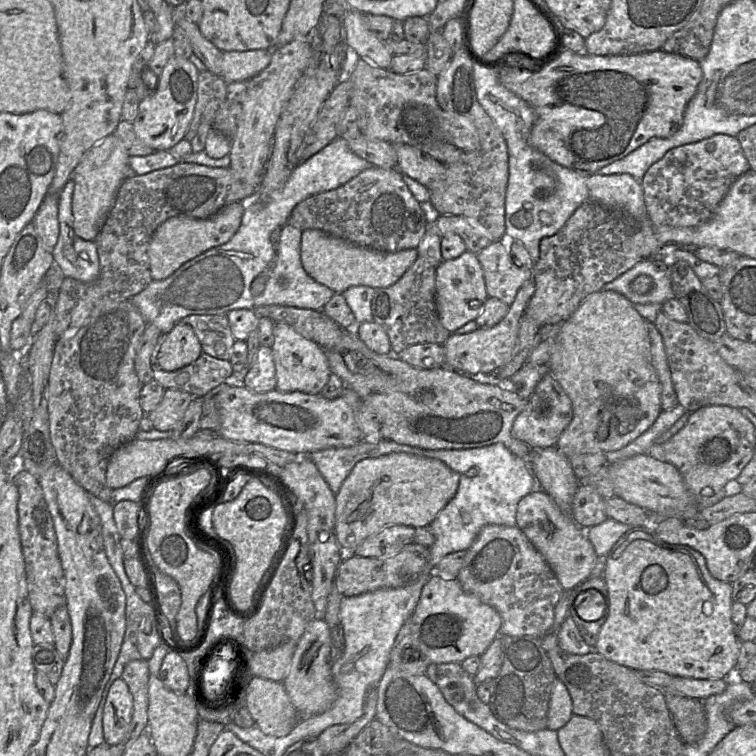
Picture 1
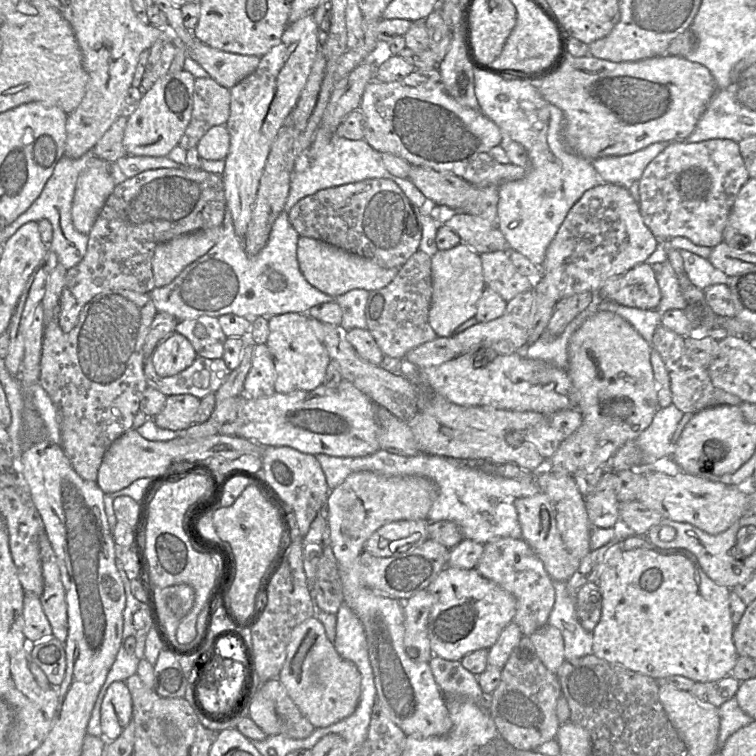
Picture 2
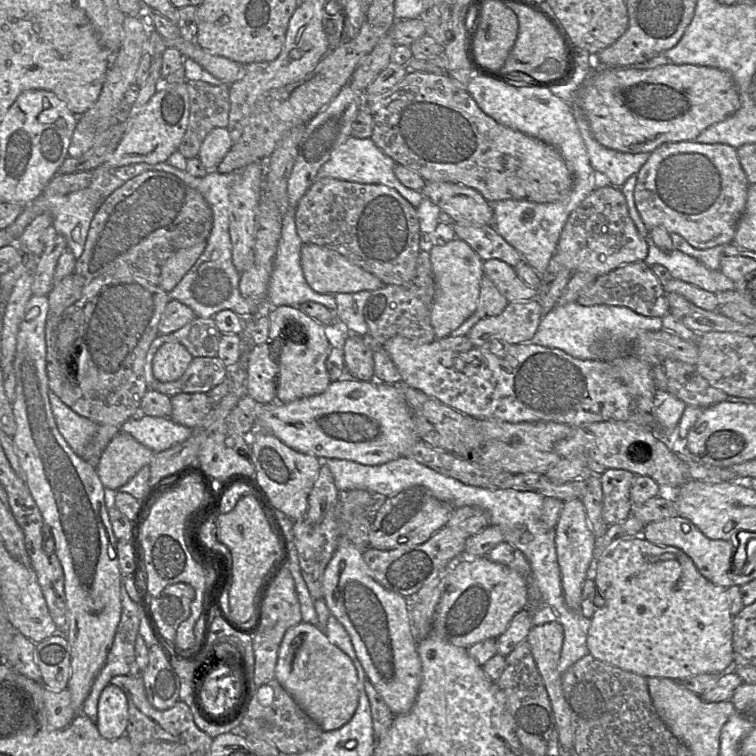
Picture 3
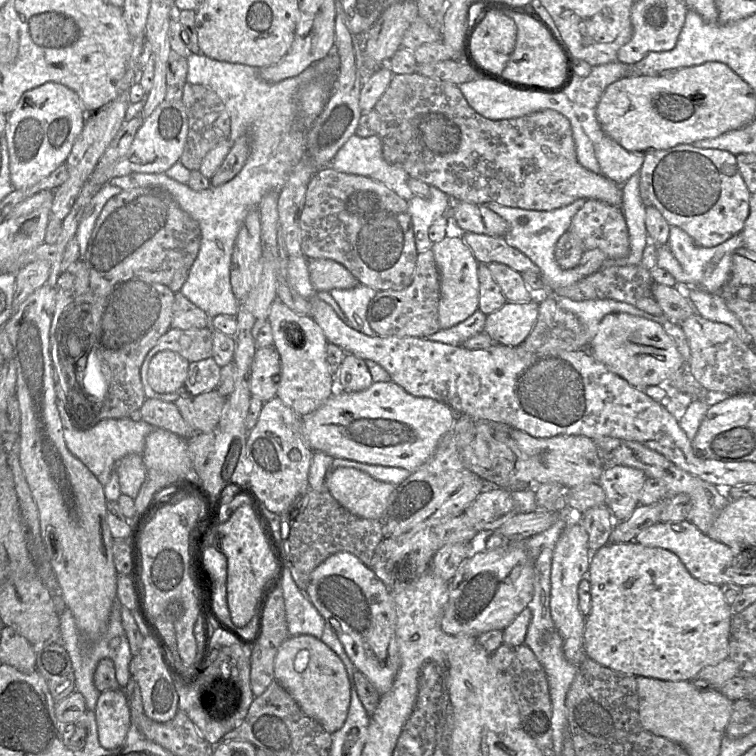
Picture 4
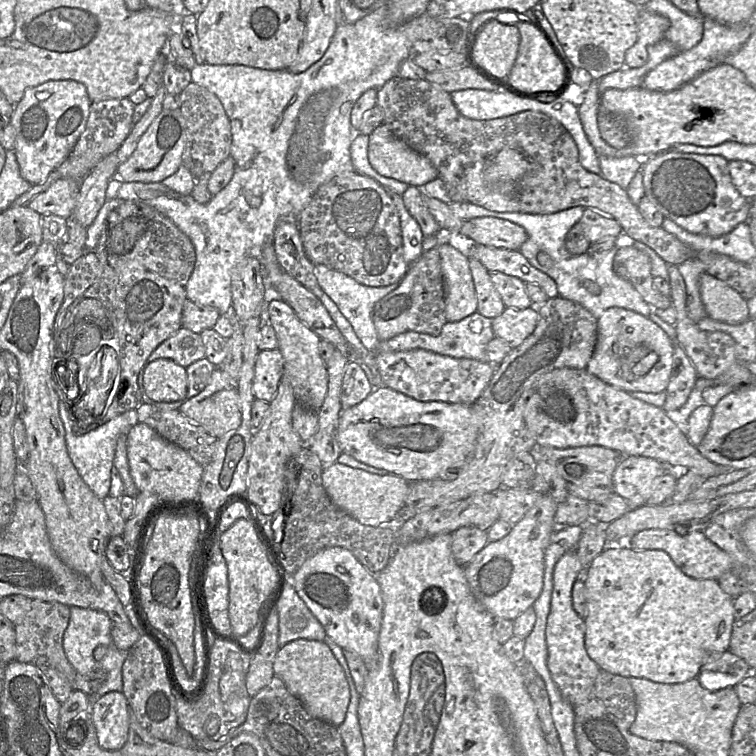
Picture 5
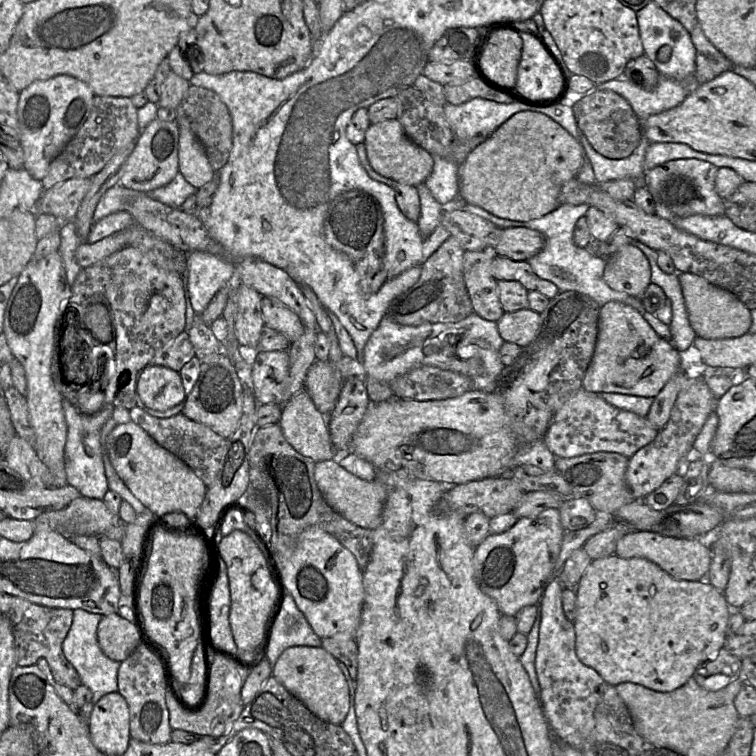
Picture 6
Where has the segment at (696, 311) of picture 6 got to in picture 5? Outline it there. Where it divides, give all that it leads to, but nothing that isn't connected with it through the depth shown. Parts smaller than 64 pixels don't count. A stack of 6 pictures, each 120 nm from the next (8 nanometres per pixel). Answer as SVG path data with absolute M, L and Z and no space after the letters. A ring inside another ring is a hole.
M704 273L700 277L700 295L706 316L713 320L738 325L750 318L747 300L709 274Z

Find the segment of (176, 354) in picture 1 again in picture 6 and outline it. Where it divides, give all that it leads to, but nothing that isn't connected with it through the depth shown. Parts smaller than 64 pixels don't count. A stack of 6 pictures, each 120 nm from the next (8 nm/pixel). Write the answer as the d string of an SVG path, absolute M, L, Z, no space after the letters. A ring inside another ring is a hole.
M149 364L138 374L136 393L146 407L156 411L171 409L187 397L179 372Z

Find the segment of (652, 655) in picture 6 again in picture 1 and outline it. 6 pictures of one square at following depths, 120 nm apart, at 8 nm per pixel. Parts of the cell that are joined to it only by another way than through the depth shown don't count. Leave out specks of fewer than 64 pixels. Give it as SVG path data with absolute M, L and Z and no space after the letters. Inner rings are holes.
M652 525L631 527L604 558L603 578L609 607L595 652L632 670L660 671L671 677L707 680L735 677L740 641L732 623L732 585L713 578L698 551L660 540Z

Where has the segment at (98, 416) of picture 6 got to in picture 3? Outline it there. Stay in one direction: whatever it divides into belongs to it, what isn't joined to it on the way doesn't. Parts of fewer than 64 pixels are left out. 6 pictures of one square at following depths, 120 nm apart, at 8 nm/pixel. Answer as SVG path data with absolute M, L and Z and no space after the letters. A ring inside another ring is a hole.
M51 391L49 401L60 434L70 448L82 457L99 426L75 413ZM146 415L140 420L129 418L121 425L120 431L130 434L154 454L185 441L191 434L190 428L177 424L170 418Z

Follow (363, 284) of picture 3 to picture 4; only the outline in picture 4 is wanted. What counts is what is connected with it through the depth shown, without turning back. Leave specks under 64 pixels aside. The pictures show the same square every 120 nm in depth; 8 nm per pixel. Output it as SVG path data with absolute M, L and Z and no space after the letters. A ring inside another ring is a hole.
M308 259L308 271L317 291L351 289L360 284L347 268L333 260Z

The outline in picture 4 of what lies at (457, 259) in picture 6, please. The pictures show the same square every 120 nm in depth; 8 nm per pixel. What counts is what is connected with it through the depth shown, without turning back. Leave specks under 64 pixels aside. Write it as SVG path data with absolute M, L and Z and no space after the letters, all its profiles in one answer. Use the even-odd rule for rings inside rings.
M429 248L418 253L413 280L408 287L376 293L367 307L367 321L376 336L427 338L440 330L439 299L440 276L433 252Z

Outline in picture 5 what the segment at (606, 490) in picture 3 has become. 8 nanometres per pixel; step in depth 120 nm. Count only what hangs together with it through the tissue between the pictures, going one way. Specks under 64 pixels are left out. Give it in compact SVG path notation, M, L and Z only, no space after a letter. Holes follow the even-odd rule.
M623 457L613 475L614 493L626 499L631 510L646 505L655 480L669 469L661 462L644 457Z

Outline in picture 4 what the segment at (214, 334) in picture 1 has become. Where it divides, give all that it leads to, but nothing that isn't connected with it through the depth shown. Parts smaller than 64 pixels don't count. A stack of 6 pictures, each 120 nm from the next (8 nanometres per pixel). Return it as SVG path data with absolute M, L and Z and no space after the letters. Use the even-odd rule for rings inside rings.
M208 326L201 329L170 328L148 352L153 356L163 350L177 352L188 362L197 362L212 357L213 332Z

